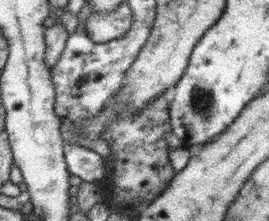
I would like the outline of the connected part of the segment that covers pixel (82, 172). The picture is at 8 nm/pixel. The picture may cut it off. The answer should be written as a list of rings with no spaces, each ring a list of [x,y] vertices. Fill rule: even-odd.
[[[72,143],[65,146],[66,164],[69,165],[70,174],[78,176],[82,181],[97,182],[103,178],[104,159],[96,152],[91,152],[84,147]]]

